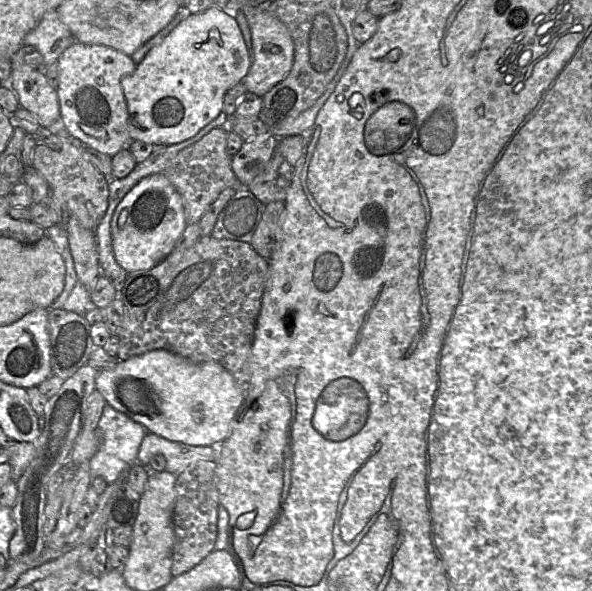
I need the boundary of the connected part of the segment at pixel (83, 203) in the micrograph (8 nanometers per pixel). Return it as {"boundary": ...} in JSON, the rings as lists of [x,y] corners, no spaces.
{"boundary":[[[64,128],[59,131],[58,137],[62,143],[59,151],[45,145],[35,146],[32,166],[45,178],[51,192],[66,202],[70,216],[95,233],[108,208],[110,176],[103,175],[83,157],[83,144]]]}

